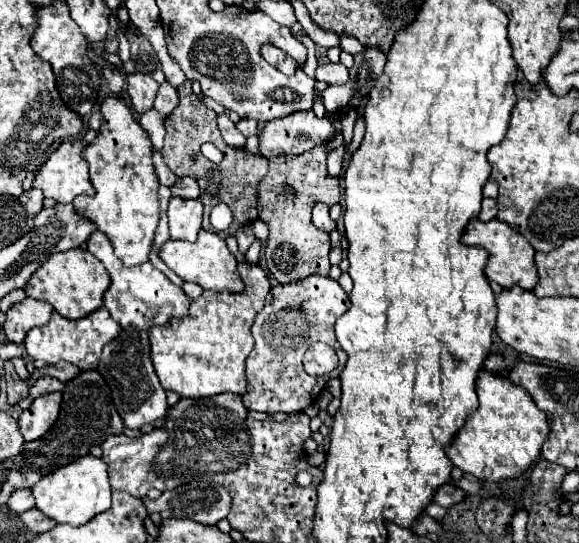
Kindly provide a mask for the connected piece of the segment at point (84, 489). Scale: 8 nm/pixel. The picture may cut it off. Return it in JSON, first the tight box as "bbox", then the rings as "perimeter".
{"bbox":[34,454,110,526],"perimeter":[[[92,454],[78,458],[76,462],[70,462],[68,466],[62,466],[56,472],[46,474],[34,488],[36,508],[42,510],[46,516],[56,520],[58,524],[70,524],[70,526],[82,526],[90,522],[96,514],[110,508],[110,480],[108,480],[108,466],[102,458],[96,458]]]}

